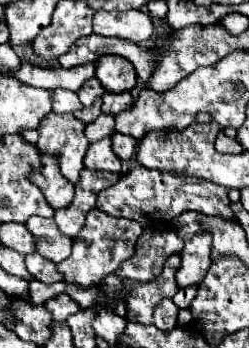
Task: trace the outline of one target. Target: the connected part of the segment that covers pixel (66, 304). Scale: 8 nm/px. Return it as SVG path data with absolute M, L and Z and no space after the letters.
M58 294L58 296L50 298L44 306L50 310L52 320L58 320L58 322L66 320L70 314L74 314L74 312L80 310L80 306L68 294Z

